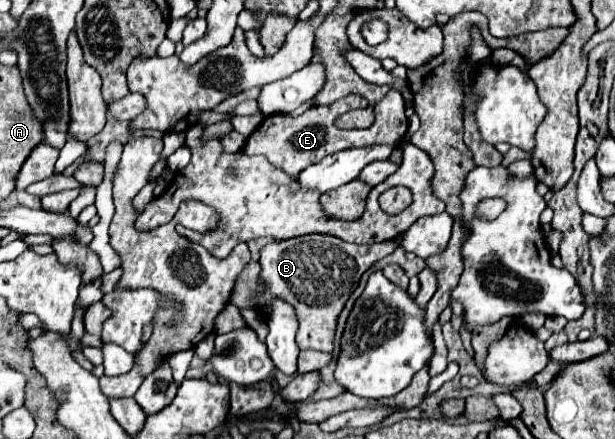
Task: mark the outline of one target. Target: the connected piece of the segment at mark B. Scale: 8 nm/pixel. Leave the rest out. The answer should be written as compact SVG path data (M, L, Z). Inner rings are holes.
M317 233L295 237L289 241L271 241L261 249L259 257L259 285L263 287L263 291L255 299L257 313L265 319L271 313L271 299L283 299L285 303L291 303L299 321L299 347L331 353L337 317L349 295L357 289L361 275L373 263L393 253L397 247L399 243L393 239L375 245L351 245L337 237Z

